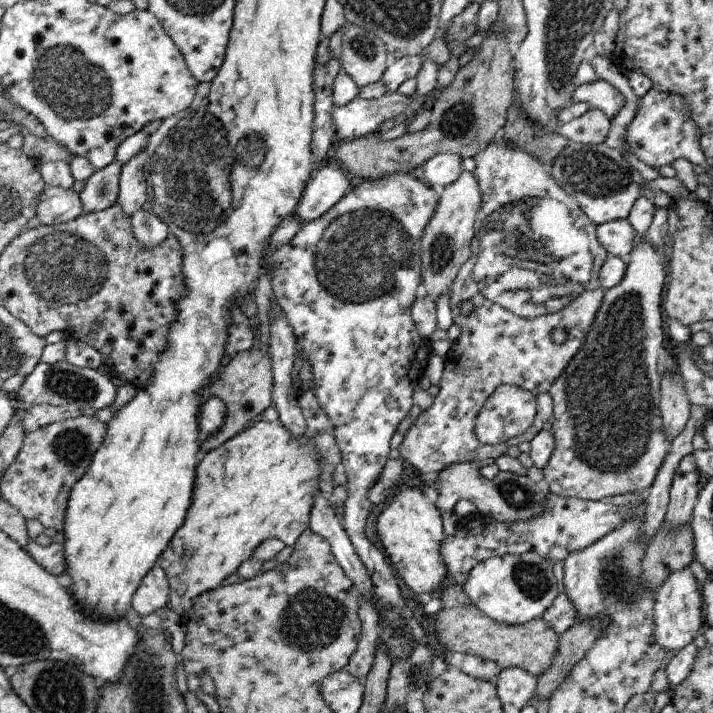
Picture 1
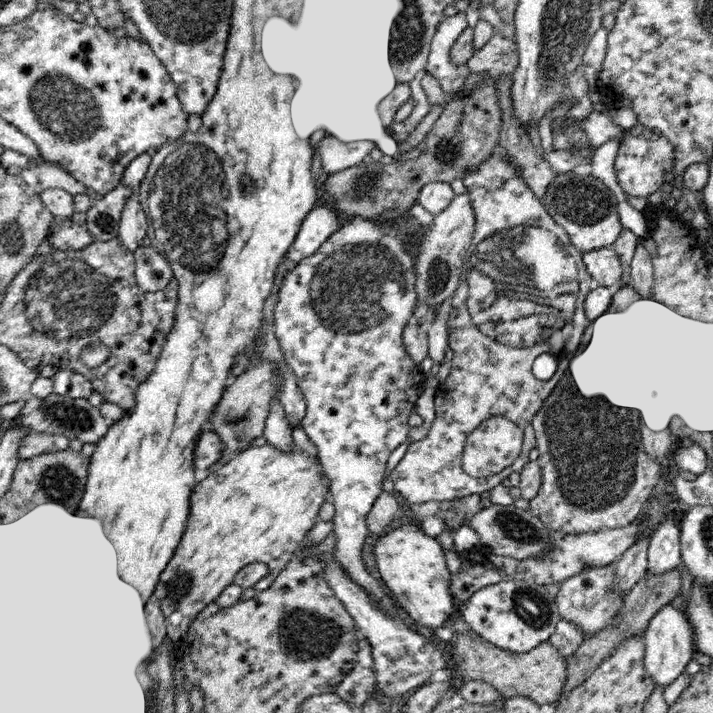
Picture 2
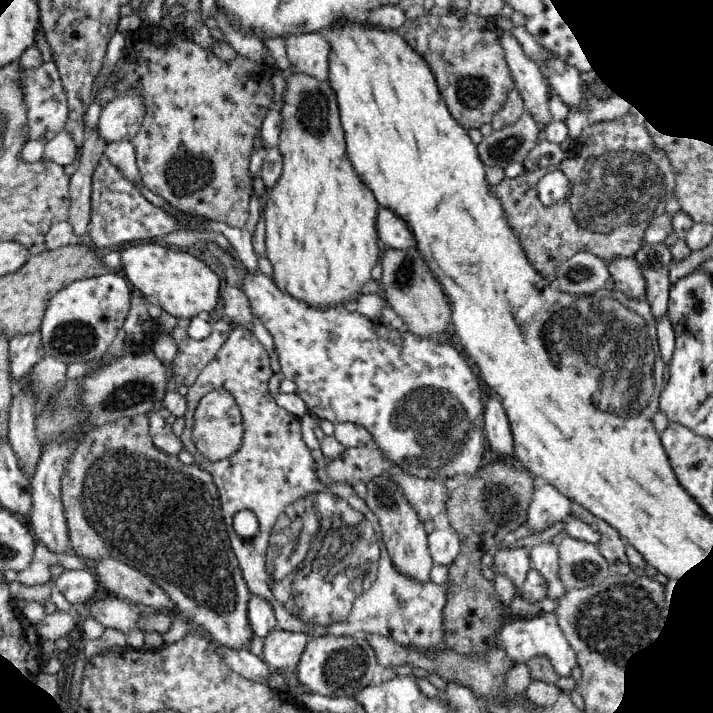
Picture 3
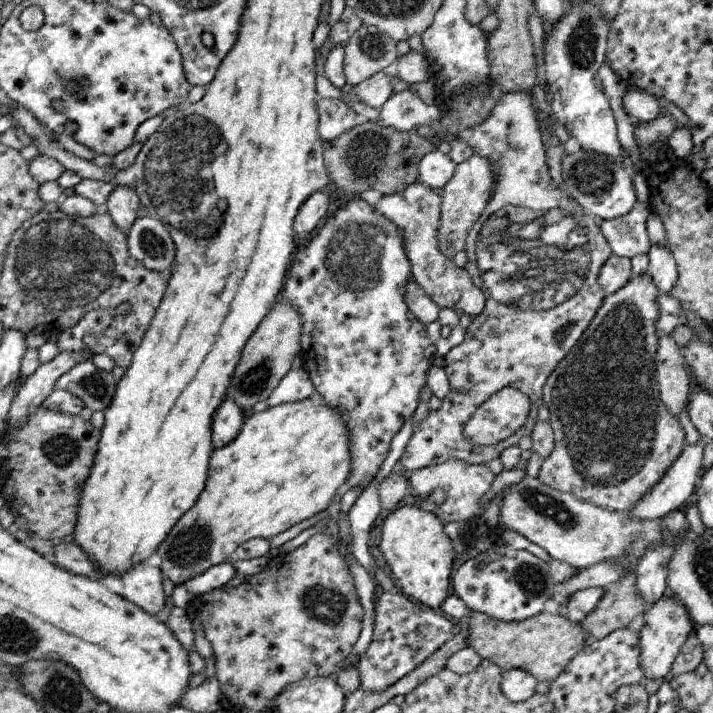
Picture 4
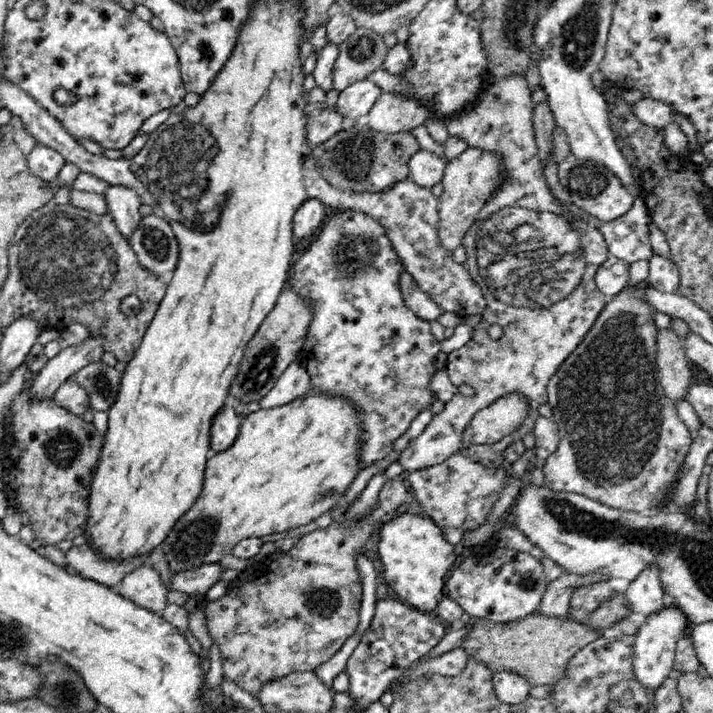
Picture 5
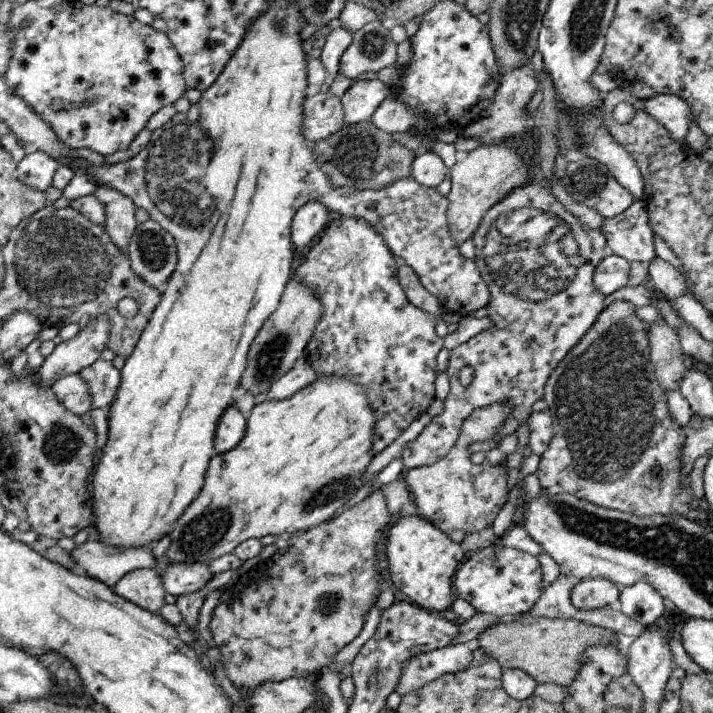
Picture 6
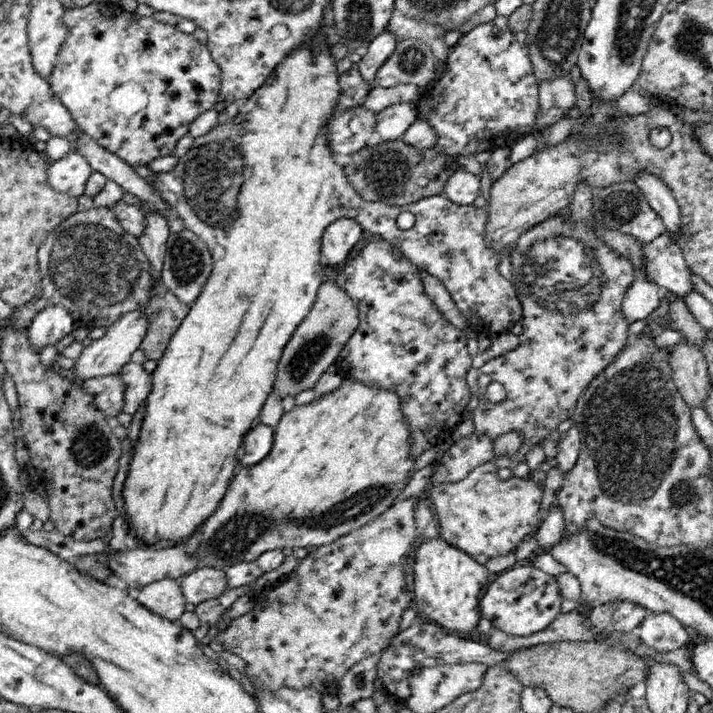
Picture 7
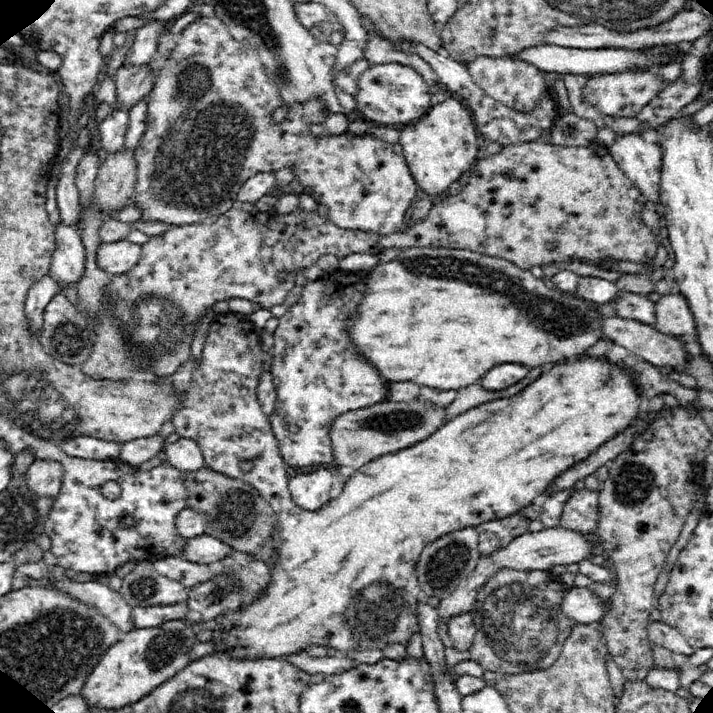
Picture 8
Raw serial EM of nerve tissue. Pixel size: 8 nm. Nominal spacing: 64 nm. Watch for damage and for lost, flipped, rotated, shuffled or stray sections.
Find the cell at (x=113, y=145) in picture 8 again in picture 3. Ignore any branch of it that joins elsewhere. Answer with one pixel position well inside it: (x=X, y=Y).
(x=77, y=586)

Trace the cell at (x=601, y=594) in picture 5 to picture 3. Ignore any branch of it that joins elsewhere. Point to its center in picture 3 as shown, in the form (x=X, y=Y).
(x=25, y=353)

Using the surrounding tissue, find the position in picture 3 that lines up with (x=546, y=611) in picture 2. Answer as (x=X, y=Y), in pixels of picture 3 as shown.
(x=59, y=347)

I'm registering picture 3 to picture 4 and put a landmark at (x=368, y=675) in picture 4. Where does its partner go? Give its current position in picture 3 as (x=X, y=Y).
(x=111, y=162)

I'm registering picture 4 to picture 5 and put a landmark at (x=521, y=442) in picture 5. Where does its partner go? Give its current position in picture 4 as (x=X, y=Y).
(x=516, y=442)

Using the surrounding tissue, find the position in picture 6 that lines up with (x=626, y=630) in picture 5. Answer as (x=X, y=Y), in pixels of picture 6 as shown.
(x=626, y=631)

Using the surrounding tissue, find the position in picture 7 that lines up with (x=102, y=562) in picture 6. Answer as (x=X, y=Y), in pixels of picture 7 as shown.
(x=124, y=569)

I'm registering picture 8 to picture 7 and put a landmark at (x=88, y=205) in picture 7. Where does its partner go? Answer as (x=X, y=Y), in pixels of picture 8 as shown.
(x=487, y=672)

